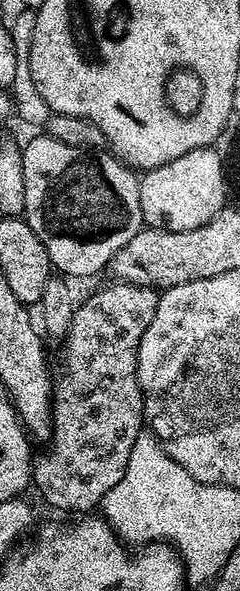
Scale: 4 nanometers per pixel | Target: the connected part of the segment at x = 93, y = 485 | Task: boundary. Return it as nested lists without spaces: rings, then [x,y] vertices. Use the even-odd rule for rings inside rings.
[[[111,281],[108,287],[95,291],[76,306],[63,343],[63,372],[58,372],[51,397],[51,437],[47,455],[36,454],[33,459],[33,483],[43,490],[43,499],[59,511],[91,513],[125,477],[133,441],[145,429],[143,394],[137,377],[139,342],[149,329],[159,304],[160,292],[154,287],[138,287],[132,283]]]

